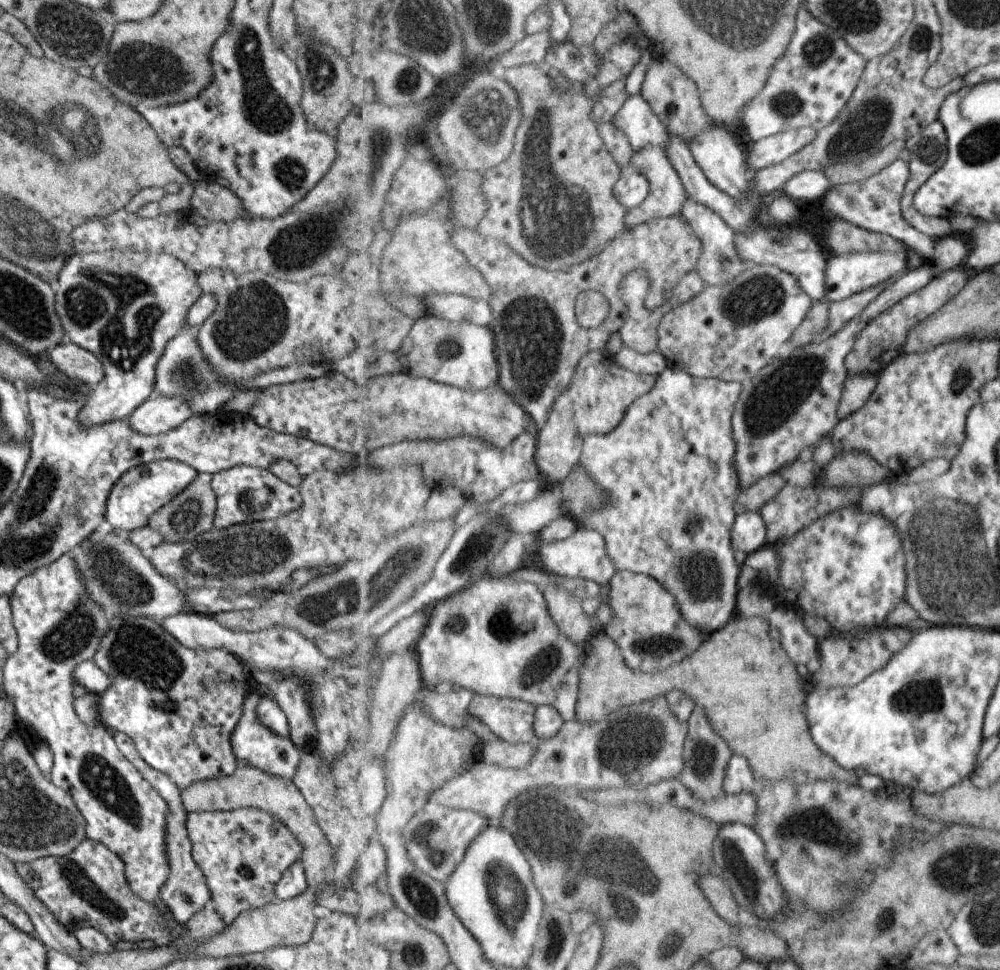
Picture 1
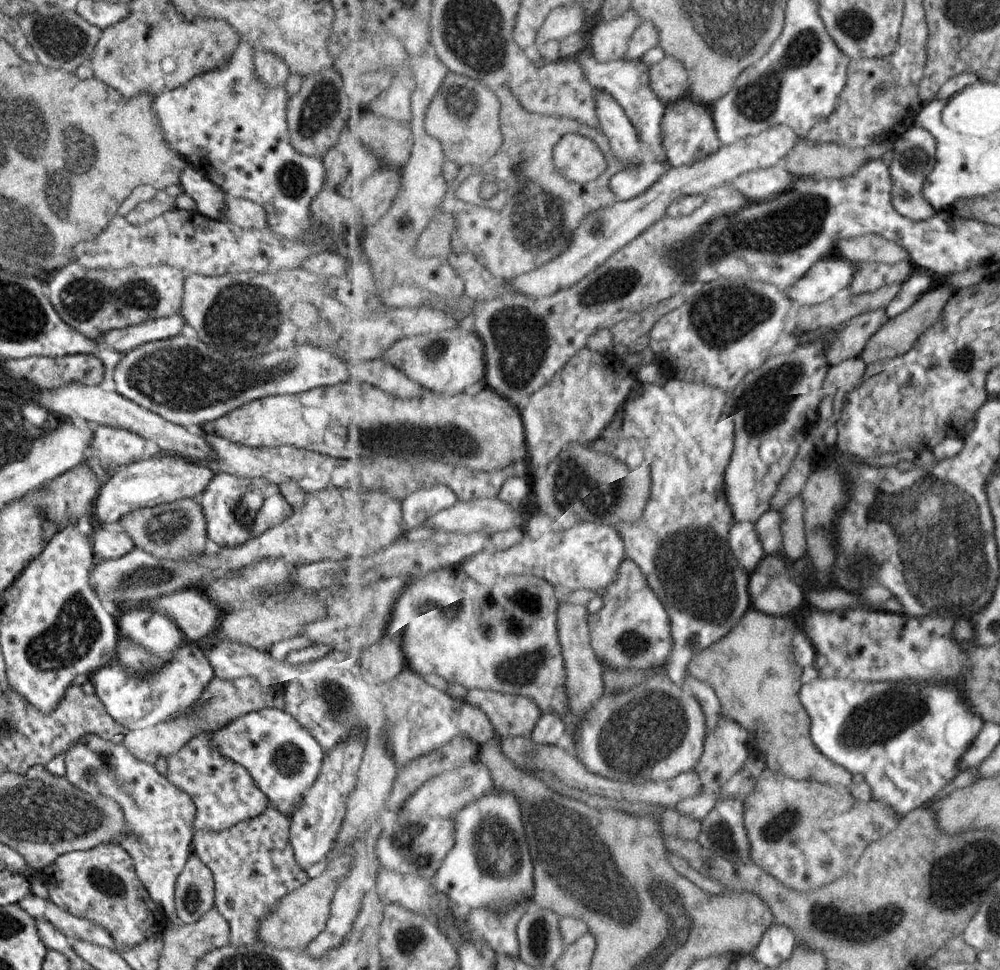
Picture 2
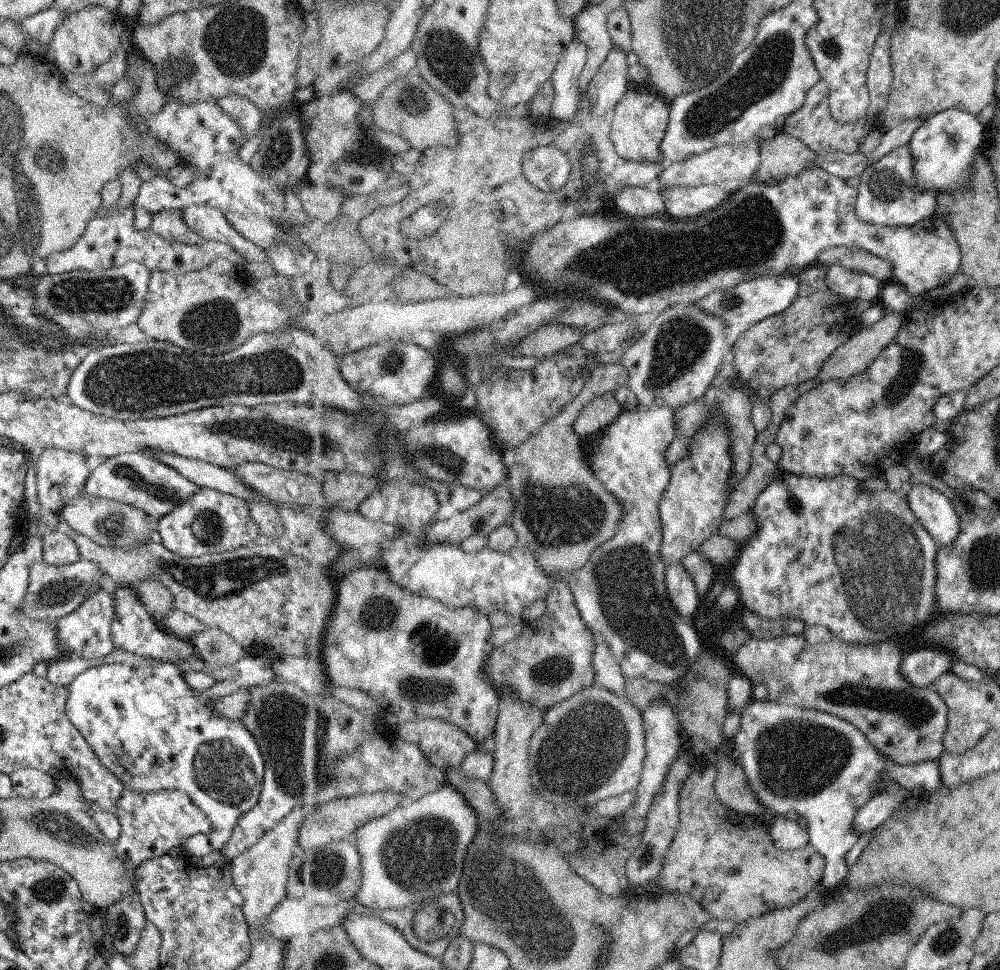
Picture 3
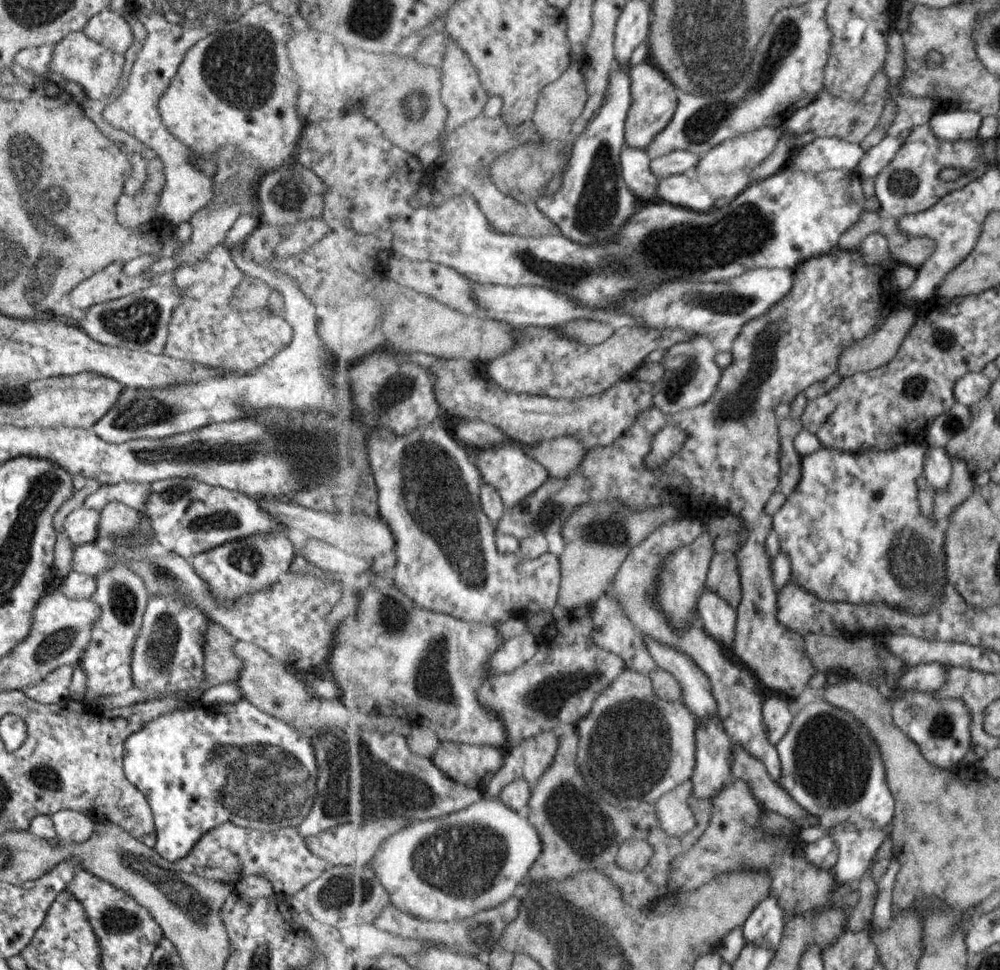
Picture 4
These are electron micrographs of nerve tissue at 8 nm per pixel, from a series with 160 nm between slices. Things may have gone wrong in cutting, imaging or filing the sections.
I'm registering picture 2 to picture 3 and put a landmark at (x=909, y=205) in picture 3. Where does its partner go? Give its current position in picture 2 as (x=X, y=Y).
(x=941, y=184)

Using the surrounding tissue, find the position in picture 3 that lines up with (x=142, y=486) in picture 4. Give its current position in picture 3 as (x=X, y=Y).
(x=113, y=457)

